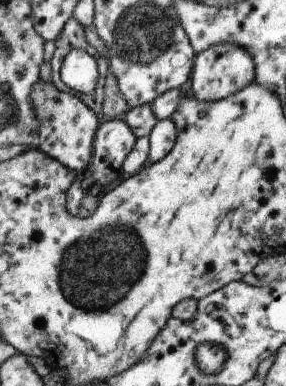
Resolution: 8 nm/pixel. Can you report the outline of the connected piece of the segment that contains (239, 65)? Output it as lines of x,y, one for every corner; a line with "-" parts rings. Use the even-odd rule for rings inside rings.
233,43
213,45
194,57
190,80
189,88
193,89
194,96
201,103
212,104
214,101
221,101
256,80
253,57
243,47

